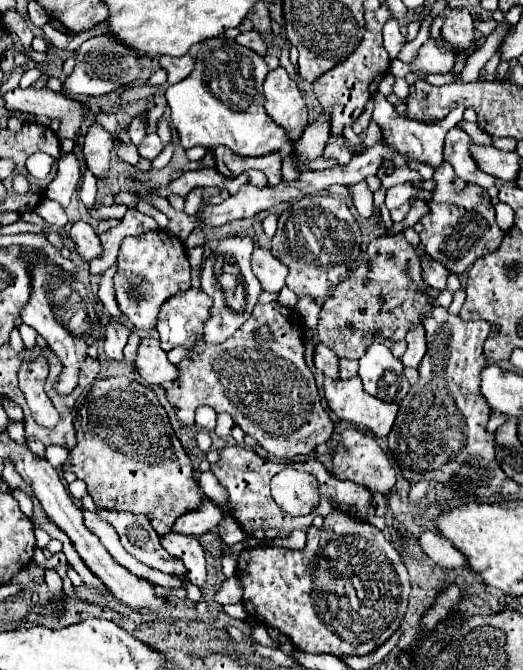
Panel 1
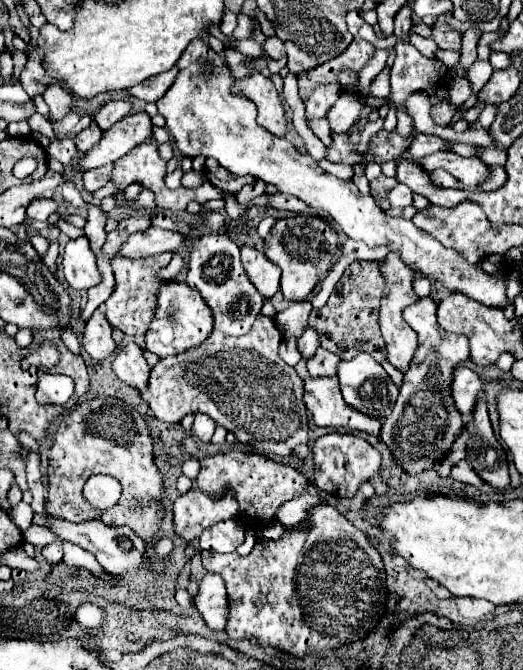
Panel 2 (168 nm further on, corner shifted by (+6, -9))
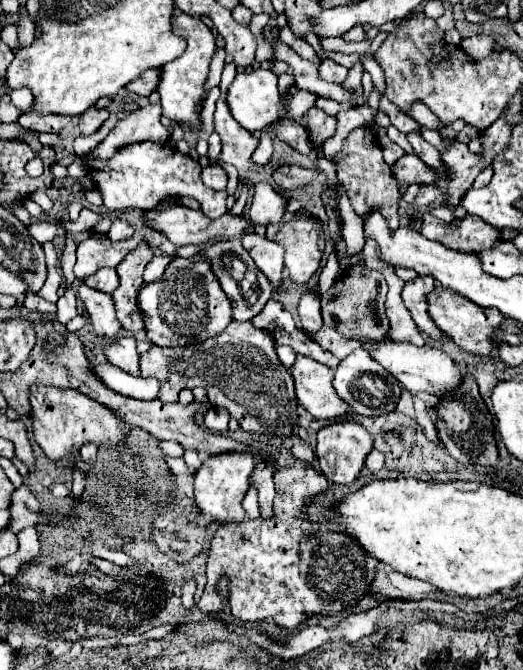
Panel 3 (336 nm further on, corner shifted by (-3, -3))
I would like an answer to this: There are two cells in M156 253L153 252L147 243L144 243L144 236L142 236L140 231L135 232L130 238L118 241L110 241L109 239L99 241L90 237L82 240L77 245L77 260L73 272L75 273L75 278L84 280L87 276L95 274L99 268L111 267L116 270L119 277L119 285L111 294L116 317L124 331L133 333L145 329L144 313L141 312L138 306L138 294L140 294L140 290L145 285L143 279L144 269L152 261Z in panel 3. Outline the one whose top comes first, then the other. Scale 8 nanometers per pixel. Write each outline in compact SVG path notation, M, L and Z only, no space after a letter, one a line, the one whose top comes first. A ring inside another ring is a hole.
M140 231L125 240L99 241L92 237L82 240L77 245L77 260L73 268L75 278L84 280L103 267L115 269L126 258L129 251L136 250L141 243L144 243L144 236Z
M141 243L136 250L129 251L115 268L119 285L111 296L118 322L129 333L145 329L144 313L138 306L138 294L145 285L144 269L156 253L147 243Z

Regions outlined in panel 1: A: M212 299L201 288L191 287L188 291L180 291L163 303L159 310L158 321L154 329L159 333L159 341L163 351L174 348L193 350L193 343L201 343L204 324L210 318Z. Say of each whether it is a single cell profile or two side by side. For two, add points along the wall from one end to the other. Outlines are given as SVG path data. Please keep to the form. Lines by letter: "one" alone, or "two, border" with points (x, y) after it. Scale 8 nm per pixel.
A: one

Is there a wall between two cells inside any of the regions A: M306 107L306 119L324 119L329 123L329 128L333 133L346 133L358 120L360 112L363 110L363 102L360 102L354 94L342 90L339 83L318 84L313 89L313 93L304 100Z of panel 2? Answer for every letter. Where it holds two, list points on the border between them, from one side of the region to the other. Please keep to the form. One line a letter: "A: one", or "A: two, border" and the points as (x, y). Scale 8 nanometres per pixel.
A: two, border (342, 90), (341, 94), (326, 111), (325, 118)

